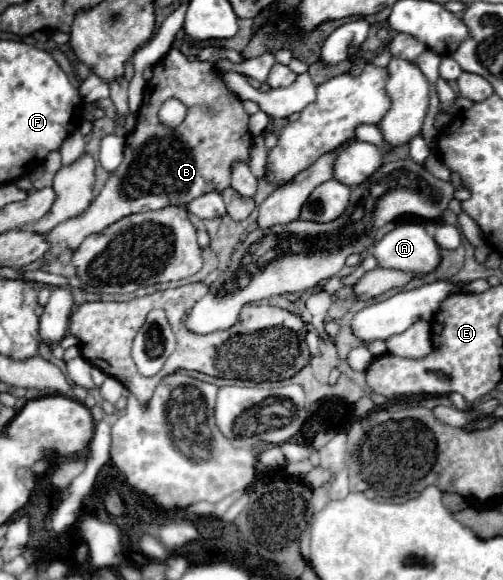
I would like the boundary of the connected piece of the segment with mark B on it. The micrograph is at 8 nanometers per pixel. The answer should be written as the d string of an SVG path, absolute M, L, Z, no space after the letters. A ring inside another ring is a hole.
M172 47L154 65L154 75L146 83L144 103L136 115L136 127L126 135L124 161L110 173L106 185L84 213L54 229L58 243L54 243L52 251L64 245L76 249L88 235L102 233L108 225L126 215L168 205L188 205L204 193L224 191L230 185L232 163L236 159L250 161L248 151L252 137L248 133L248 117L242 101L224 85L214 63L190 61L182 51ZM170 97L182 101L188 109L186 119L174 129L162 125L158 119L162 103Z

